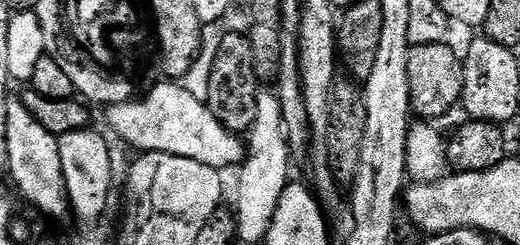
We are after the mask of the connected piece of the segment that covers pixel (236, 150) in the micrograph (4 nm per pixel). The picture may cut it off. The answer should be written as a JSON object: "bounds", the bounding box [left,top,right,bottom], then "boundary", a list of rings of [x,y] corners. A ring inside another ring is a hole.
{"bounds":[106,81,246,171],"boundary":[[[163,81],[142,100],[131,98],[107,107],[106,114],[111,128],[141,153],[178,155],[218,171],[241,165],[246,157],[243,139],[229,132],[210,112],[207,103],[196,100],[178,82]]]}

